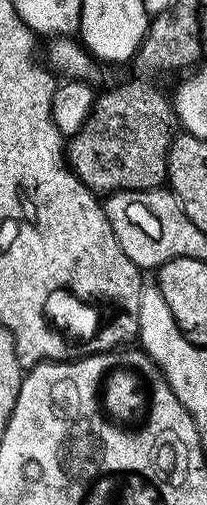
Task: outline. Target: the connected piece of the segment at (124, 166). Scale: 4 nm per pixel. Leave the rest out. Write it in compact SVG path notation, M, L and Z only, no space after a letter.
M124 83L121 87L116 87L113 91L106 92L105 95L97 94L95 96L92 111L88 114L88 119L84 122L84 127L77 135L73 135L67 140L66 158L73 173L82 181L82 185L86 185L97 196L107 197L113 191L155 191L168 178L168 150L177 131L178 120L176 112L173 111L171 98L167 94L164 96L158 88L151 87L148 83Z

